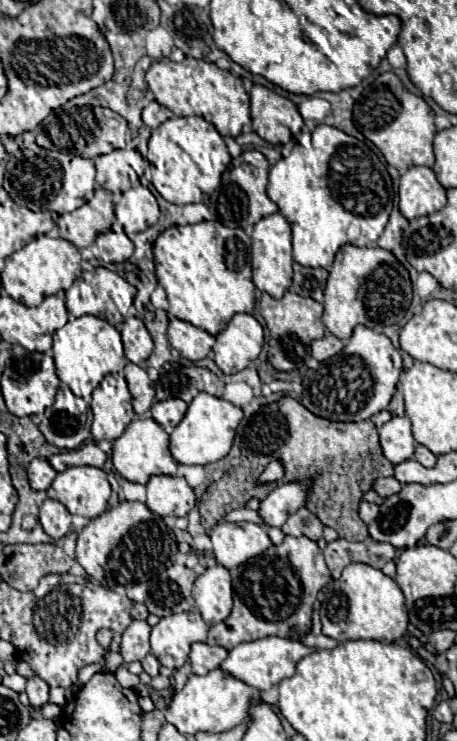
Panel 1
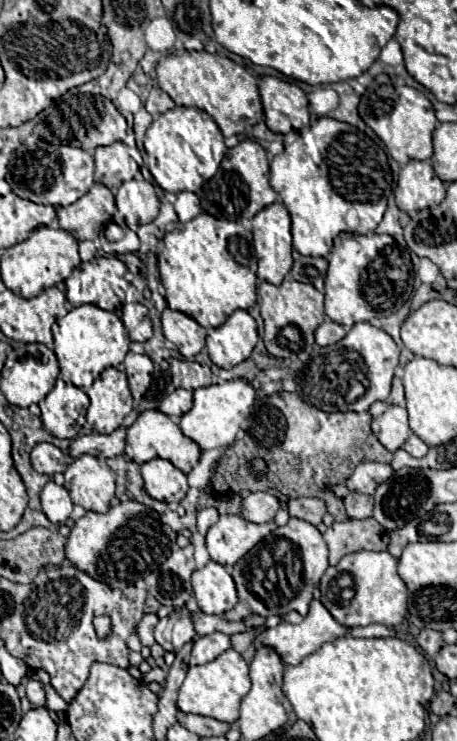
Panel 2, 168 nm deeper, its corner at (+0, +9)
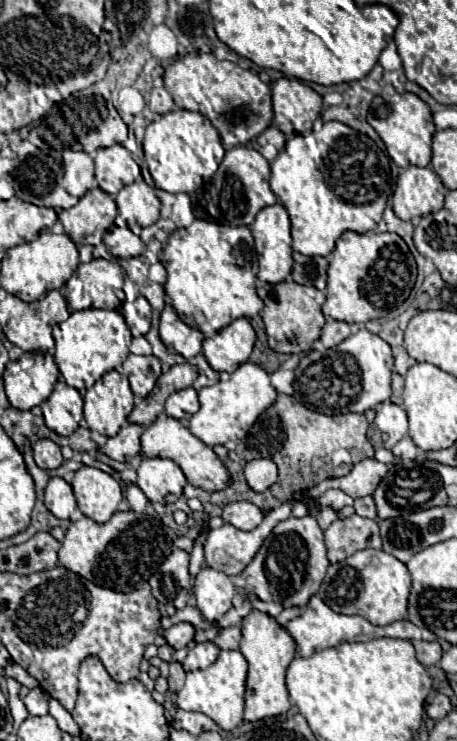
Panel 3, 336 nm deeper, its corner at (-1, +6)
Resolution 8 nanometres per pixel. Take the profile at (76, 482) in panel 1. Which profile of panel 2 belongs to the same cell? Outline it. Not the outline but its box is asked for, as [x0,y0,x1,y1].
[63,454,115,512]

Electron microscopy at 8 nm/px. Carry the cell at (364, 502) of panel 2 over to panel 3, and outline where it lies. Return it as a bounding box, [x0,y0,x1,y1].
[354,497,378,519]

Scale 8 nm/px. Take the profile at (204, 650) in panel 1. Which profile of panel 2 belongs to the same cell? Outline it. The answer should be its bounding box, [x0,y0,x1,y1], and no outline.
[191,632,233,664]

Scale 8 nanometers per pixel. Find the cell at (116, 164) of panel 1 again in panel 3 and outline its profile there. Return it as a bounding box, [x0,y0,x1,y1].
[94,145,132,195]

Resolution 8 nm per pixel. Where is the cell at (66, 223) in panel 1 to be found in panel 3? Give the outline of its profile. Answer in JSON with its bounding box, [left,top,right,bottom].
[56,181,116,245]

